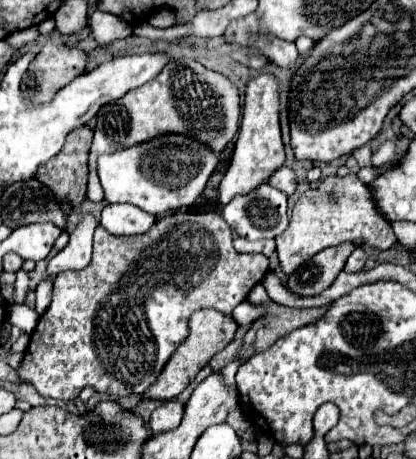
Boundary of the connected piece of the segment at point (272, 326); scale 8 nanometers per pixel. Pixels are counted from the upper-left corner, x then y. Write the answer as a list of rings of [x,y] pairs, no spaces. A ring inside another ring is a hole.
[[[261,282],[251,290],[247,300],[255,306],[265,306],[267,314],[263,318],[255,320],[251,324],[251,328],[247,330],[247,334],[243,336],[241,350],[235,356],[235,360],[239,360],[241,364],[247,362],[253,354],[265,352],[269,346],[275,344],[275,340],[279,336],[289,334],[295,328],[301,328],[301,326],[307,326],[307,324],[319,320],[325,314],[325,310],[329,308],[329,306],[323,306],[323,308],[311,308],[311,310],[297,310],[297,308],[279,306],[267,296]]]

